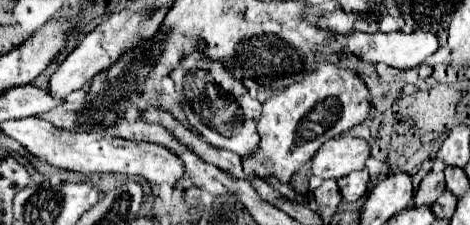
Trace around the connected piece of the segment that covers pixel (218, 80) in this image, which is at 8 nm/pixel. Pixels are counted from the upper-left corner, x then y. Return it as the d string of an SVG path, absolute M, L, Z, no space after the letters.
M201 44L193 54L181 60L179 68L171 74L171 78L175 82L175 90L181 88L181 92L185 92L183 110L189 124L211 146L231 150L239 156L245 156L257 148L257 122L261 116L261 102L253 100L247 88L239 80L233 80L231 72L225 70L221 62L211 62L209 58L205 58Z

